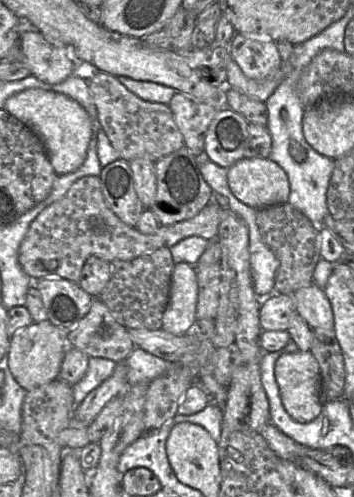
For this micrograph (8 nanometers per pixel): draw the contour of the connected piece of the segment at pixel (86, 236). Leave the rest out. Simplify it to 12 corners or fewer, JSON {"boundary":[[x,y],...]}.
{"boundary":[[76,180],[30,224],[18,260],[32,279],[79,284],[86,259],[132,260],[197,236],[224,208],[152,234],[122,222],[101,180]]}

